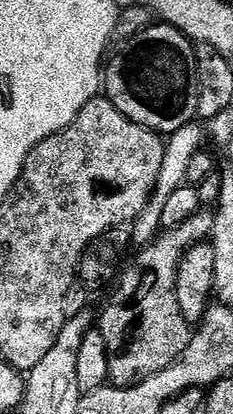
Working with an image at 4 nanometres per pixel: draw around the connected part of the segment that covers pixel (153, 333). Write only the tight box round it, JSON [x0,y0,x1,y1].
[98,210,215,388]

